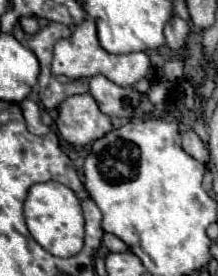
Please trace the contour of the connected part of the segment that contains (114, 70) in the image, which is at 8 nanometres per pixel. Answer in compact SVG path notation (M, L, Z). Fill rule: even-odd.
M86 17L68 39L60 39L54 47L54 59L52 59L52 75L66 75L68 79L82 79L82 77L94 77L104 75L112 83L120 87L134 87L140 79L146 77L150 67L150 59L146 53L128 53L128 55L112 55L104 51L96 37L96 25L92 17Z

